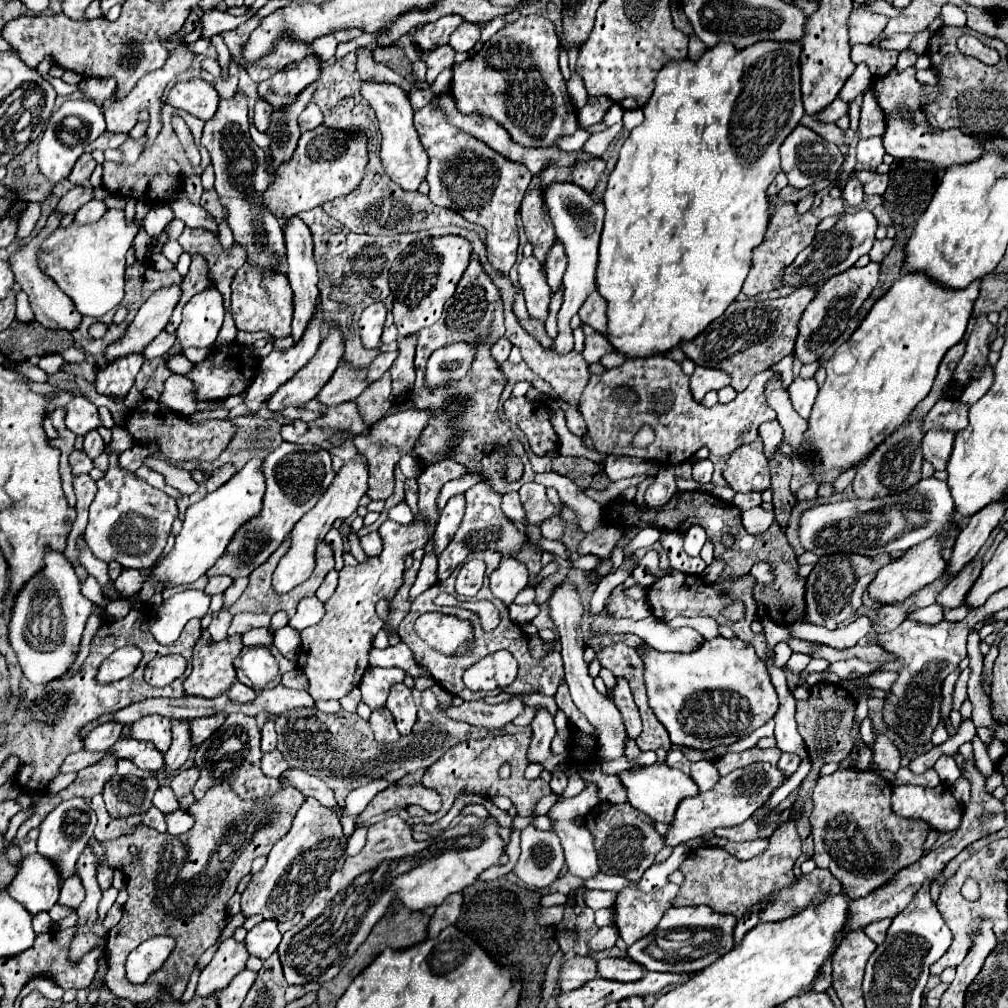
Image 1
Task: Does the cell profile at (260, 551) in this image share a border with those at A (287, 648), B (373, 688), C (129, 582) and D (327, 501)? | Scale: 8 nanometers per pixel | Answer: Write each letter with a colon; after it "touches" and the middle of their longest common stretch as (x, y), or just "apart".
A: apart
B: apart
C: apart
D: touches (313, 507)

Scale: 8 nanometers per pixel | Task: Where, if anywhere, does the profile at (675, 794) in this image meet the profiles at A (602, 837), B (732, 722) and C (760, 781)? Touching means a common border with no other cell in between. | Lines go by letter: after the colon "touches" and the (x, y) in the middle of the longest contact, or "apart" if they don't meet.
A: touches (641, 811)
B: apart
C: touches (679, 803)

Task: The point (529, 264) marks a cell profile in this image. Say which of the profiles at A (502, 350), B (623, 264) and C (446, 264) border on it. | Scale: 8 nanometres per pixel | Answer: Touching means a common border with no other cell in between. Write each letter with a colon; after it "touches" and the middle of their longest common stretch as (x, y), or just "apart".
A: apart
B: apart
C: apart

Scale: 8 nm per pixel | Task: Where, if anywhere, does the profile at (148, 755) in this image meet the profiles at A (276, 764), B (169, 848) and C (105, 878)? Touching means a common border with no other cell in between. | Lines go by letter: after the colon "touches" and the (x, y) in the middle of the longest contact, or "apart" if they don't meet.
A: apart
B: apart
C: apart

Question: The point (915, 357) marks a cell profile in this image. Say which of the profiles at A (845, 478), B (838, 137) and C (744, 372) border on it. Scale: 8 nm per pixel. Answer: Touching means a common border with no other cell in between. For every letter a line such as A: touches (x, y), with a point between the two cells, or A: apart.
A: touches (850, 466)
B: apart
C: apart

